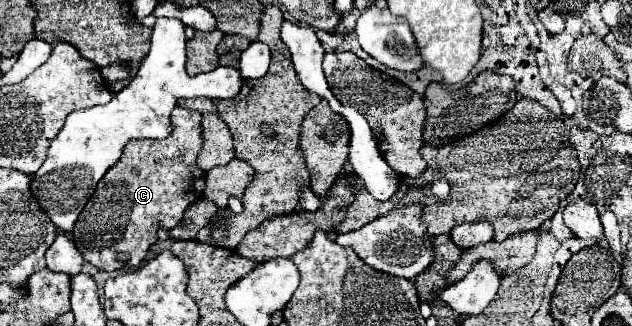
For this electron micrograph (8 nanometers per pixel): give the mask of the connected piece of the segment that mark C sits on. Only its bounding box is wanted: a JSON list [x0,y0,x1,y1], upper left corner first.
[73,107,205,271]

